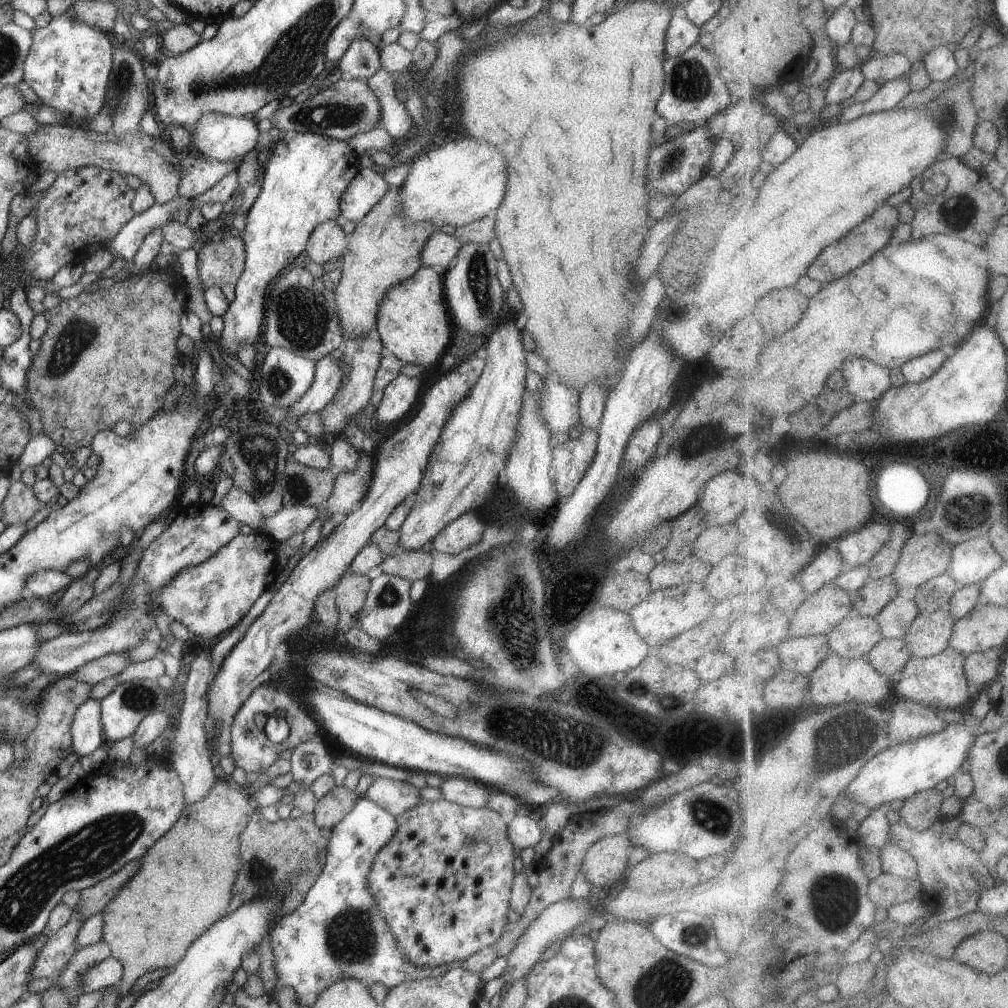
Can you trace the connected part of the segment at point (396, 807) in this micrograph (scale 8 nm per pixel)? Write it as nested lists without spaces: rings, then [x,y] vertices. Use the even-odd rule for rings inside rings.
[[[378,777],[365,793],[365,797],[379,804],[392,816],[402,816],[407,810],[419,805],[421,800],[420,789],[407,782],[390,780]]]

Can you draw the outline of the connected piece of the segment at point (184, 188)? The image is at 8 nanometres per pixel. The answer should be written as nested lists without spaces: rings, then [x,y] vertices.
[[[187,152],[181,156],[179,195],[195,199],[218,184],[232,170],[238,170],[236,161],[219,161]]]

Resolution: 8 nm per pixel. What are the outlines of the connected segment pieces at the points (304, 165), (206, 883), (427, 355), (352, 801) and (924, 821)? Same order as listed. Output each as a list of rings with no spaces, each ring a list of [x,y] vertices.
[[[295,133],[284,135],[274,140],[272,155],[268,164],[259,176],[261,191],[254,204],[247,212],[247,222],[240,233],[245,247],[245,269],[235,286],[235,298],[229,303],[228,310],[222,317],[223,331],[219,334],[220,352],[237,357],[240,345],[254,344],[260,340],[265,323],[265,300],[268,296],[270,283],[304,255],[305,248],[312,231],[325,220],[336,219],[340,214],[340,197],[350,181],[360,172],[359,154],[352,150],[346,142],[331,139],[314,133]]]
[[[230,779],[218,780],[212,787],[212,790],[197,803],[185,805],[183,813],[180,818],[174,823],[174,826],[162,837],[158,838],[156,842],[145,852],[142,861],[142,868],[137,872],[124,886],[123,889],[109,902],[103,909],[103,919],[105,925],[103,926],[103,938],[110,947],[111,956],[123,964],[123,977],[117,986],[120,998],[129,995],[132,986],[143,974],[150,971],[163,971],[164,969],[172,969],[177,965],[182,957],[186,954],[188,947],[204,930],[208,930],[216,921],[224,918],[228,912],[228,905],[232,900],[232,886],[236,882],[240,867],[243,860],[240,852],[240,833],[248,826],[248,823],[254,818],[254,814],[258,810],[256,802],[252,796],[244,794],[238,786],[230,781]]]
[[[423,264],[410,278],[389,288],[377,304],[376,326],[384,348],[404,364],[434,364],[449,352],[450,339],[455,336],[444,298],[443,277]]]
[[[345,785],[335,786],[316,805],[314,818],[319,827],[331,829],[335,827],[360,799],[355,791]]]
[[[937,788],[910,797],[900,810],[904,822],[925,831],[942,819],[942,804],[947,798]]]

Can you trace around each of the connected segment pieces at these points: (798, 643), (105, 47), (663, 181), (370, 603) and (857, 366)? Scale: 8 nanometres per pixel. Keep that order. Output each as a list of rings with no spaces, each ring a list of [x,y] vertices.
[[[810,636],[810,638],[790,638],[782,642],[780,656],[785,670],[814,674],[820,664],[830,656],[830,636]]]
[[[69,8],[61,16],[52,16],[48,26],[31,30],[33,43],[28,56],[23,62],[23,80],[44,101],[44,104],[55,108],[57,113],[62,112],[65,117],[78,124],[85,118],[94,118],[101,112],[106,102],[109,74],[113,65],[112,44],[104,31],[78,22]]]
[[[704,126],[686,134],[680,133],[660,146],[654,147],[648,157],[648,186],[656,190],[656,193],[672,194],[678,198],[689,186],[706,174],[713,144],[714,138],[710,139],[710,132],[707,126]]]
[[[382,573],[372,579],[364,608],[358,617],[358,626],[380,642],[387,642],[390,637],[394,636],[396,630],[406,622],[405,620],[413,608],[413,602],[409,595],[412,583],[411,580],[388,573]]]
[[[864,357],[849,358],[842,369],[846,378],[842,386],[859,402],[874,404],[894,386],[887,366]]]

